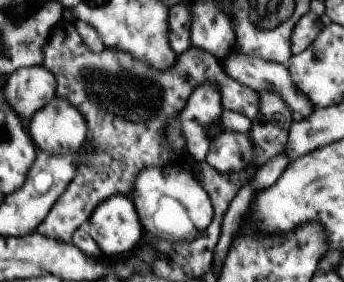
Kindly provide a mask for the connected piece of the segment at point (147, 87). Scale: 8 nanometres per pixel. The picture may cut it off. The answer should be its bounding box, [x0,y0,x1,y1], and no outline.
[33,21,260,242]

